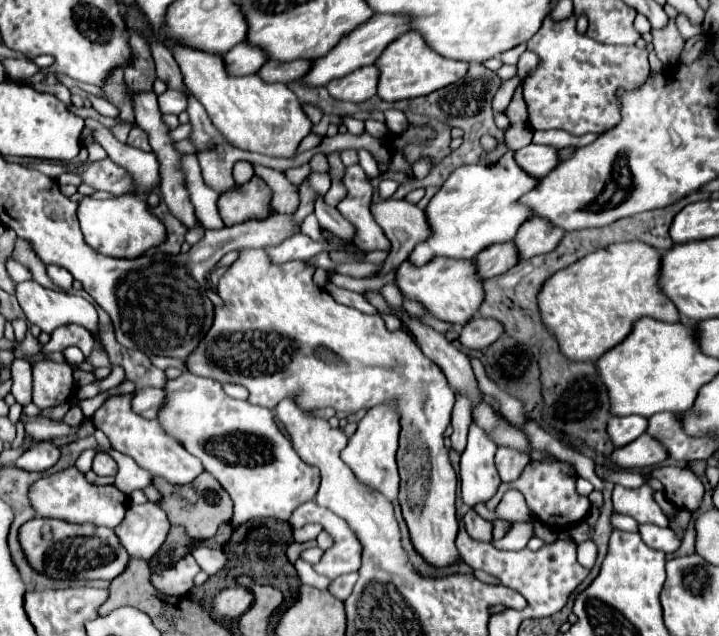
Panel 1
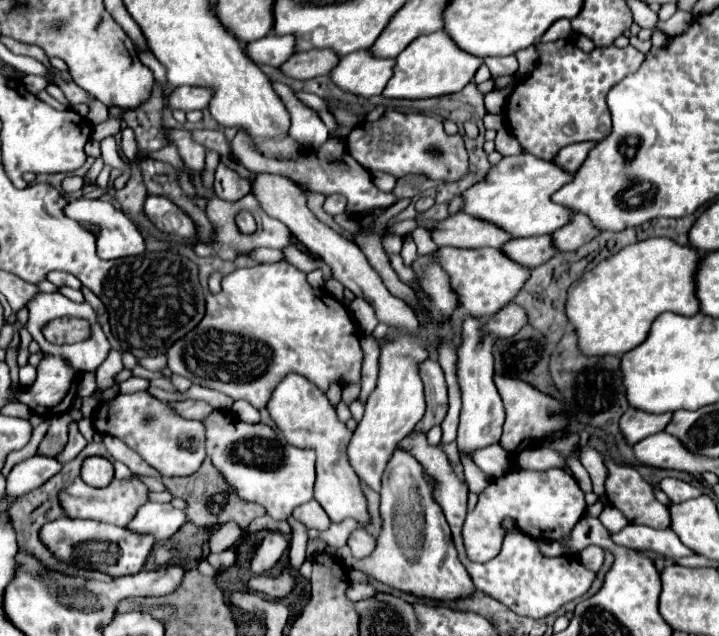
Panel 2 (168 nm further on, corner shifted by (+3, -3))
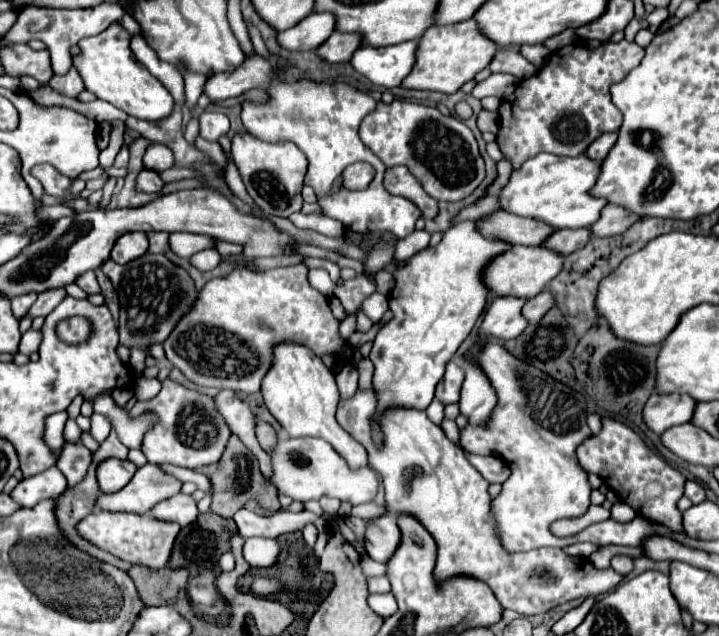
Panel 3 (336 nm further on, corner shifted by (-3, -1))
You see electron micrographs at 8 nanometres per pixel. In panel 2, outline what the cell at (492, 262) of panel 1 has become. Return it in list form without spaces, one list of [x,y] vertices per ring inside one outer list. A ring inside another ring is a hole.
[[[540,236],[540,238],[516,238],[502,246],[506,256],[512,256],[522,266],[536,268],[544,262],[548,262],[552,256],[558,254],[556,246],[552,244],[552,236]]]

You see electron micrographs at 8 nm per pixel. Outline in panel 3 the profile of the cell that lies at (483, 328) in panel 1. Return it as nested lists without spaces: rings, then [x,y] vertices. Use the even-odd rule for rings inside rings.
[[[540,292],[538,296],[530,298],[524,308],[522,308],[522,316],[528,320],[528,324],[538,322],[550,308],[554,306],[554,298],[550,298],[550,292]]]

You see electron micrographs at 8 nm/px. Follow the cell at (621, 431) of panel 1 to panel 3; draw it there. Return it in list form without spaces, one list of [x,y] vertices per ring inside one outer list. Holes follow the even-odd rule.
[[[652,394],[642,410],[642,420],[652,432],[662,434],[672,426],[688,422],[694,406],[696,402],[686,394]]]

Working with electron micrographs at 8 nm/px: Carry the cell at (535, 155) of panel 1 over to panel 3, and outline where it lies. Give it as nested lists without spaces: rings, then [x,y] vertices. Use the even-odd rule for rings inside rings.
[[[608,132],[608,134],[602,134],[596,142],[592,142],[590,146],[588,146],[588,150],[584,152],[590,160],[596,160],[596,162],[602,162],[602,158],[606,158],[606,154],[608,154],[608,150],[610,150],[610,146],[616,142],[616,138],[618,138],[618,134],[616,132]]]

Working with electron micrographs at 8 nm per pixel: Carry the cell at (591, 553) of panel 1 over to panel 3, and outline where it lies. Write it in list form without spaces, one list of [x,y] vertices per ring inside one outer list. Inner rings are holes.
[[[614,556],[610,560],[610,566],[618,572],[618,574],[628,574],[632,570],[632,558],[630,556]]]

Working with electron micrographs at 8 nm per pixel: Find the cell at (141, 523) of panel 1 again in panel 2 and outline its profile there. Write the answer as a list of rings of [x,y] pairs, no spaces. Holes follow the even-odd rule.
[[[146,502],[134,520],[128,524],[130,530],[140,534],[154,534],[156,540],[168,540],[174,532],[178,532],[186,524],[184,510],[174,508],[172,504],[158,504]]]

